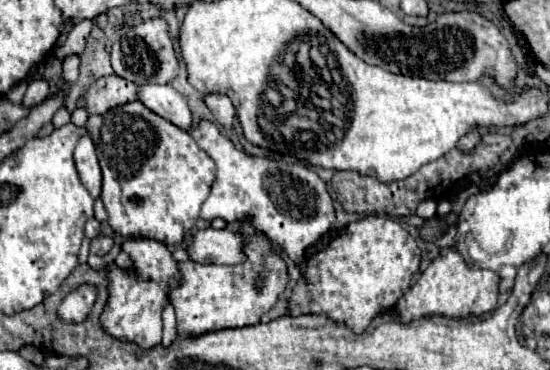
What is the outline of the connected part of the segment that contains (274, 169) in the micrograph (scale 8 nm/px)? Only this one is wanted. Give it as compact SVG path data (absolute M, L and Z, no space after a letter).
M200 119L196 127L192 127L190 135L216 163L216 179L208 199L202 203L200 217L206 221L222 217L226 223L250 221L256 231L280 245L296 263L302 277L306 277L304 251L316 243L334 221L334 207L326 183L300 163L284 163L238 151L236 145L220 131L220 125L208 119Z

